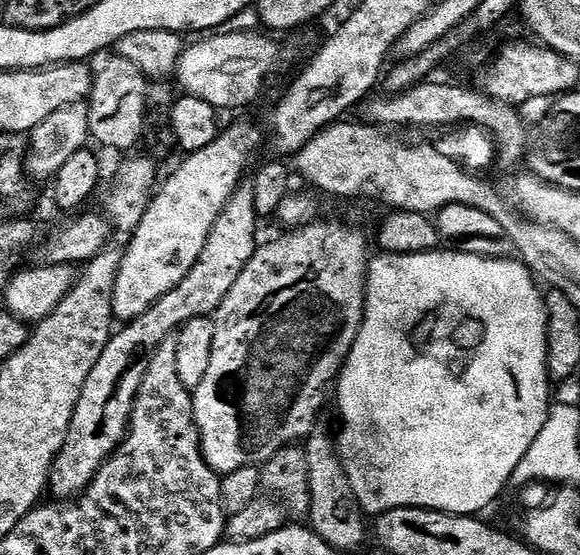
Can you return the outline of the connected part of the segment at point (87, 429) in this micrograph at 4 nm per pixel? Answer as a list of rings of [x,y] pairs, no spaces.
[[[245,180],[234,196],[230,196],[218,220],[214,220],[214,228],[210,228],[210,236],[206,236],[202,256],[198,256],[186,280],[182,280],[178,288],[166,292],[162,300],[146,308],[142,316],[133,322],[123,323],[113,333],[102,356],[98,356],[98,364],[94,364],[90,376],[86,376],[86,384],[82,384],[82,396],[78,396],[68,435],[52,465],[50,494],[53,499],[72,500],[83,494],[97,472],[120,447],[128,433],[136,393],[138,388],[142,388],[142,376],[146,376],[146,368],[150,368],[154,352],[160,343],[173,337],[190,320],[215,315],[222,300],[230,296],[230,288],[234,288],[238,276],[242,276],[242,268],[246,268],[254,256],[258,245],[256,225],[258,219],[252,183]]]

